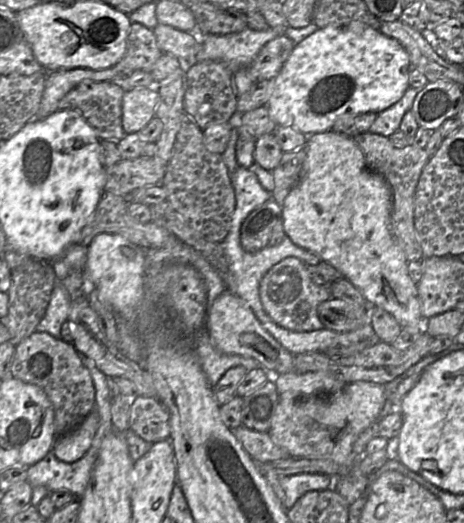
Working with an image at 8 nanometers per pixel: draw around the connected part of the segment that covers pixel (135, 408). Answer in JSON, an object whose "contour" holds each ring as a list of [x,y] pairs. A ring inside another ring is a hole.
{"contour":[[[135,395],[131,399],[129,429],[149,443],[167,440],[170,414],[157,398]]]}

